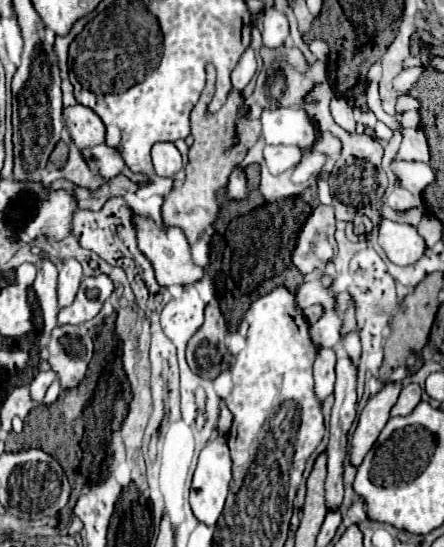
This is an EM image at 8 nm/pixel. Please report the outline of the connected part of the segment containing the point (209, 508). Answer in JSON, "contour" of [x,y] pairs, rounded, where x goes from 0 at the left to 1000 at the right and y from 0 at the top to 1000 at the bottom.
{"contour":[[[505,799],[473,803],[446,835],[446,850],[441,850],[432,894],[428,894],[428,923],[432,923],[432,934],[446,952],[455,952],[464,960],[482,960],[491,952],[491,945],[505,931],[518,876],[523,876],[523,857],[518,857],[518,824],[514,824],[509,803]]]}

